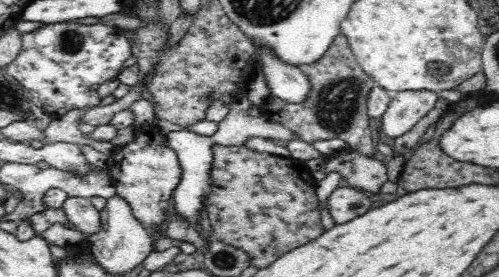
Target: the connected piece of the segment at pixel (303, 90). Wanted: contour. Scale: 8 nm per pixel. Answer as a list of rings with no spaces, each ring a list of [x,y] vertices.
[[[268,47],[254,49],[254,61],[262,61],[264,79],[269,81],[273,97],[288,103],[302,103],[311,92],[311,81],[300,68],[280,61]]]

